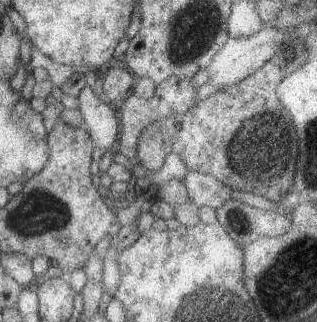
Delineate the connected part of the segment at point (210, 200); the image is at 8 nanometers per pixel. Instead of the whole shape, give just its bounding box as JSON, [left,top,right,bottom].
[182,171,233,210]

